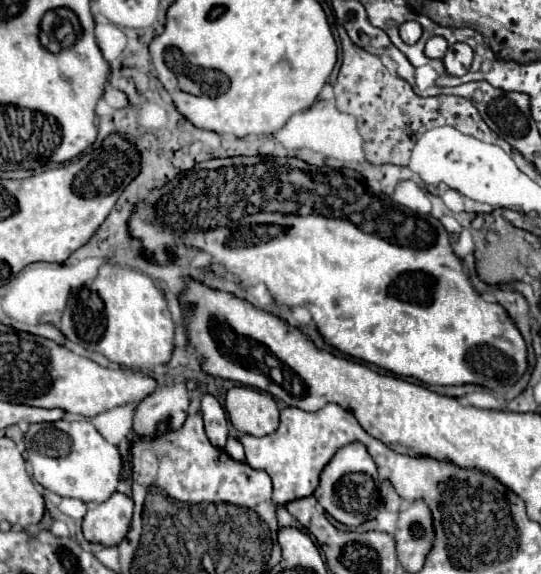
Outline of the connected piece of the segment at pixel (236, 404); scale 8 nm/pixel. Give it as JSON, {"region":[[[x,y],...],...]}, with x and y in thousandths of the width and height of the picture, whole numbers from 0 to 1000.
{"region":[[[434,672],[416,690],[427,739],[464,760],[494,760],[516,742],[516,711],[501,686],[457,672]]]}

